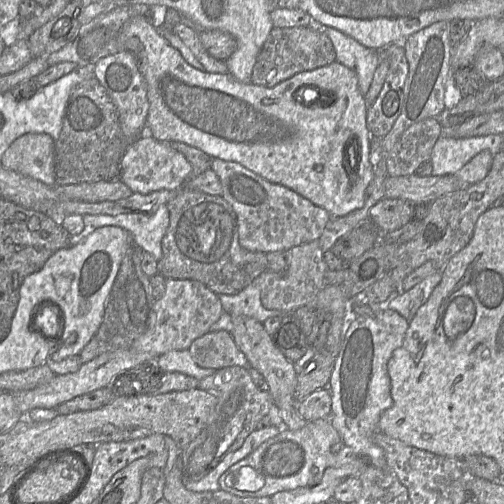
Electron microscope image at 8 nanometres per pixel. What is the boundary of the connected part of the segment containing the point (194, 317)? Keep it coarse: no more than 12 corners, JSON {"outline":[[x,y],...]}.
{"outline":[[166,279],[151,328],[129,347],[12,393],[22,414],[107,387],[118,373],[188,350],[225,311],[190,279]]}

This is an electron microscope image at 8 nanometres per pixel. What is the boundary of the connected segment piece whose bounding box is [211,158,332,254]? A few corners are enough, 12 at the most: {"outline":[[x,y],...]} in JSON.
{"outline":[[213,158],[239,244],[268,254],[318,241],[325,209]]}

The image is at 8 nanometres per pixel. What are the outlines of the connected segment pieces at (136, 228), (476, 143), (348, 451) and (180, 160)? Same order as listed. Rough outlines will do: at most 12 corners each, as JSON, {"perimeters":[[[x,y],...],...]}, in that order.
{"perimeters":[[[166,204],[151,212],[84,215],[87,229],[117,226],[157,261],[169,227]],[[441,135],[432,175],[455,175],[475,155],[503,150],[503,136]],[[330,419],[285,429],[229,468],[220,490],[271,497],[365,461]],[[149,134],[129,145],[120,179],[133,193],[178,190],[192,165]]]}

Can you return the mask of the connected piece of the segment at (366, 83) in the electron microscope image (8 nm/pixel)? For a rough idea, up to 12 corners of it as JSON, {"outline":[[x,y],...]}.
{"outline":[[317,26],[336,61],[356,73],[365,96],[379,63],[377,50],[337,29]]}

